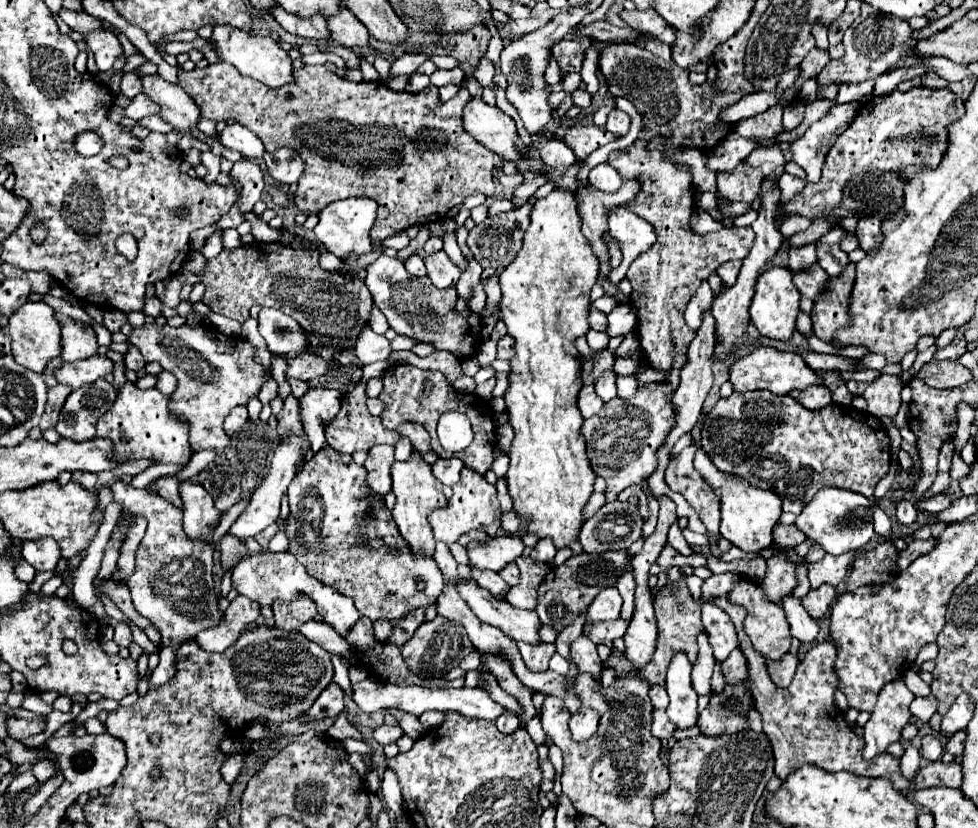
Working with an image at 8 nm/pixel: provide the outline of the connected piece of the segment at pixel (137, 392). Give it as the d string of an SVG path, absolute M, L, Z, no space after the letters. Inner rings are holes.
M127 381L121 385L117 401L113 407L97 421L97 437L109 437L113 441L115 453L121 459L121 463L133 461L133 459L153 459L155 463L177 463L185 467L191 459L187 433L189 423L185 419L177 419L173 411L167 407L169 397L165 397L157 389L137 389L135 383ZM137 449L137 451L127 451Z

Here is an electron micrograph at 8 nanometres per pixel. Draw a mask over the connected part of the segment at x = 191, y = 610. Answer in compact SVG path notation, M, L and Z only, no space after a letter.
M117 481L111 489L115 501L119 501L125 514L133 519L130 522L125 519L127 532L137 515L145 515L149 521L145 537L137 549L137 567L129 577L127 587L135 609L143 617L151 619L151 623L161 631L161 661L149 677L149 689L153 689L165 685L175 675L177 647L195 637L199 631L215 627L223 619L223 613L217 609L217 593L213 589L213 547L203 539L189 539L181 525L181 509L161 499L157 493L135 489L125 481Z

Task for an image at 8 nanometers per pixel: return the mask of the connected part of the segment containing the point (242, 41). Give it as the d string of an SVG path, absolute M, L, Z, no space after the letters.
M217 25L211 41L217 45L217 51L223 61L231 63L241 75L253 77L269 87L281 87L285 83L293 83L293 65L287 51L279 47L279 43L271 37L253 37L245 31L233 29L229 25Z

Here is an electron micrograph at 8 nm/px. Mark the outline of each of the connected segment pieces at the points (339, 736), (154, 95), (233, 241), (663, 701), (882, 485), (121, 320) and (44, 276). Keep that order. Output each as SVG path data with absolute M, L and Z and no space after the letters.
M345 711L335 719L335 723L327 729L327 733L333 737L333 739L337 739L337 741L343 741L343 739L347 739L347 737L353 737L353 739L361 739L361 735L359 735L359 731L347 721L347 717L345 717Z
M141 75L139 79L143 83L143 95L161 107L161 117L167 123L179 127L181 131L197 125L197 119L201 117L199 107L179 85L167 83L161 75Z
M225 229L223 231L223 249L235 249L235 247L241 247L237 229Z
M661 685L661 687L651 687L649 695L651 695L651 701L653 701L653 707L655 707L655 709L665 709L665 707L667 707L669 697L667 697L667 691L665 691L665 685Z
M891 462L889 473L883 479L881 479L881 481L878 482L874 490L874 496L876 500L880 500L891 490L893 482L897 476L896 470L897 465Z
M107 309L105 315L103 315L103 325L105 325L111 333L113 333L113 331L119 331L125 323L127 323L125 313L119 311L119 309Z
M23 271L23 277L31 281L31 289L37 293L47 293L53 281L53 277L45 271Z

